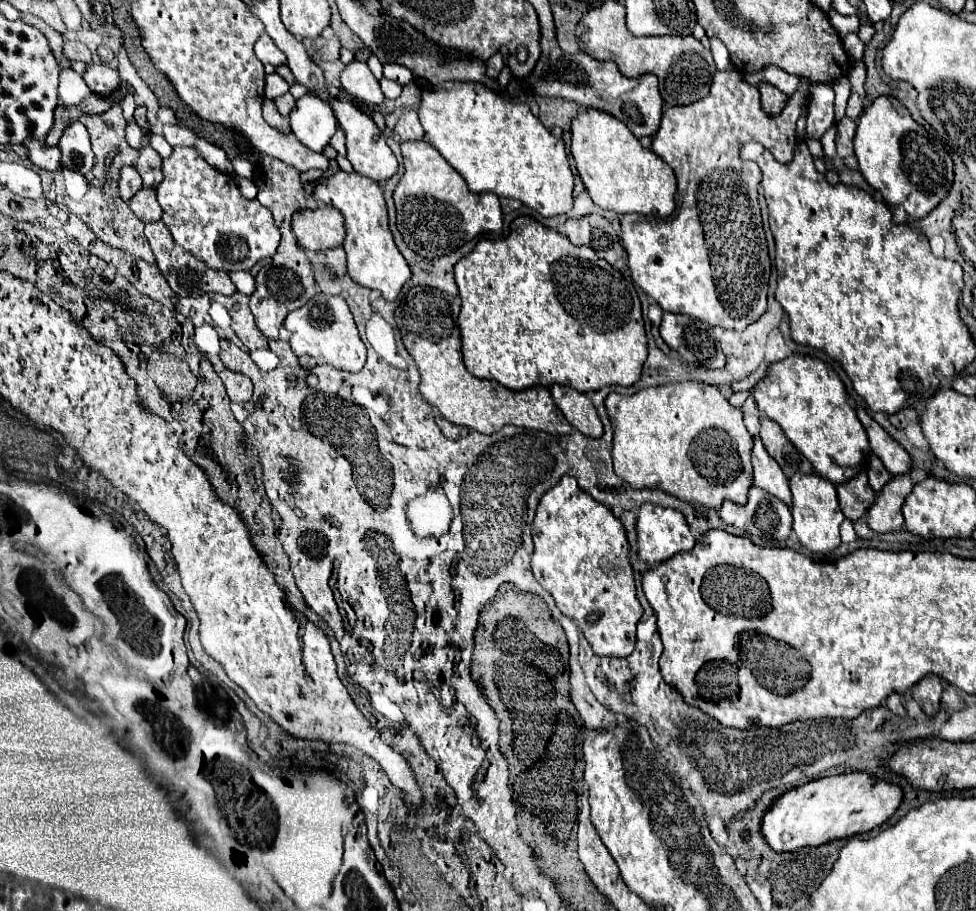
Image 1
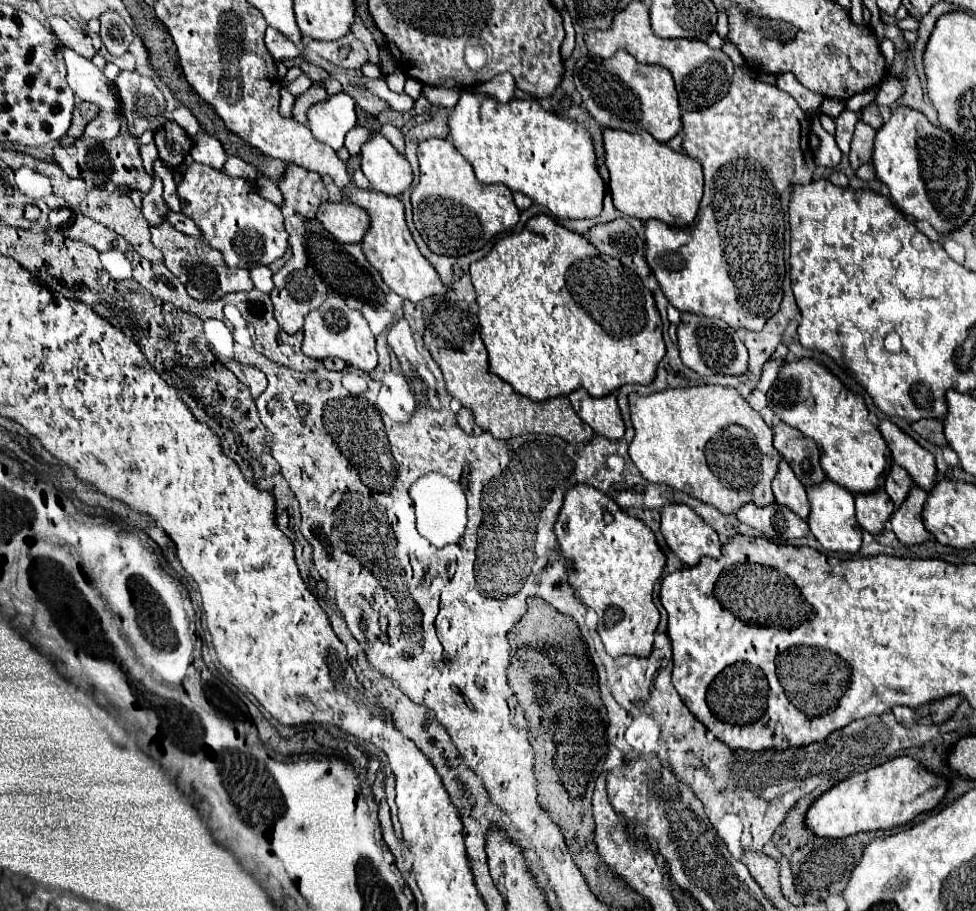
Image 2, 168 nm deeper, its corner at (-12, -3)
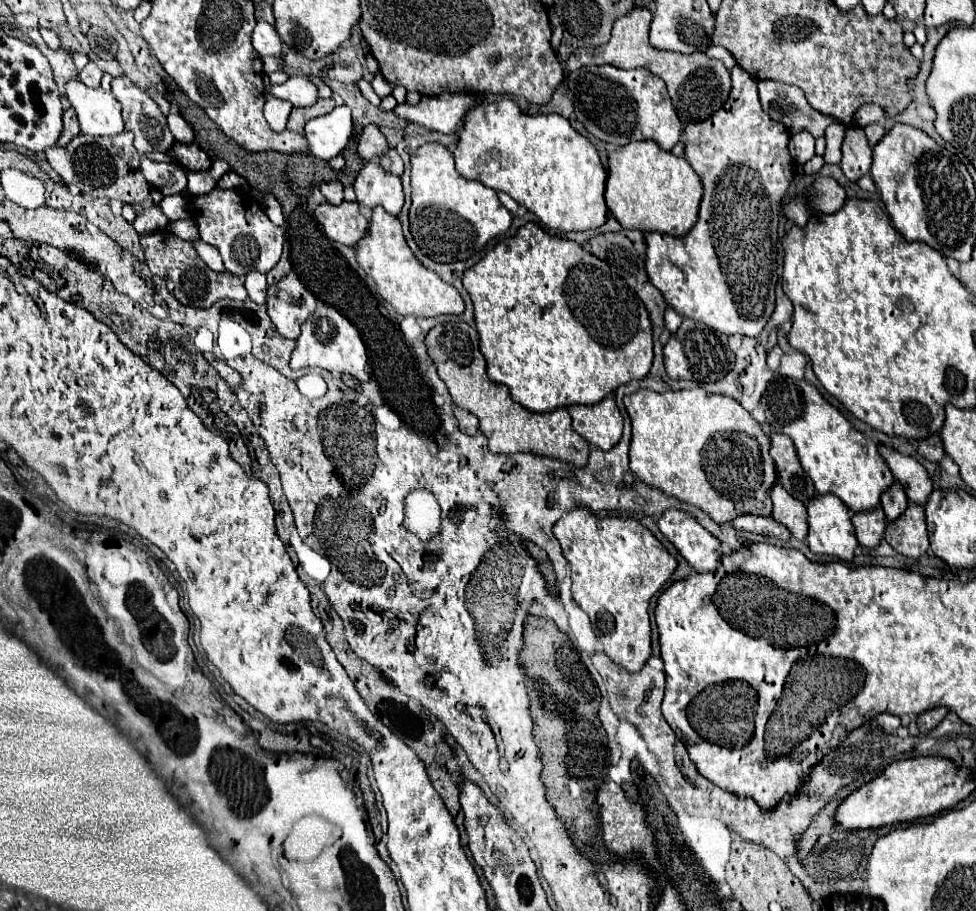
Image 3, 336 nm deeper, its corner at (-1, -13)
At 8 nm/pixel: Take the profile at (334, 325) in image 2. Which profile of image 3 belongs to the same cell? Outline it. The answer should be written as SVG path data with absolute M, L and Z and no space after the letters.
M321 303L313 311L313 315L303 323L301 335L297 339L297 347L291 355L293 369L303 369L303 367L321 367L333 373L349 373L357 377L361 383L369 379L369 369L367 369L367 351L365 345L359 337L359 331L333 307Z

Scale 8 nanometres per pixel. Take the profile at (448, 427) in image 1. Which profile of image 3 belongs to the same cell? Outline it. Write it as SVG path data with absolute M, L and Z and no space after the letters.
M455 407L455 417L459 421L459 429L467 435L477 435L479 433L479 419L473 417L471 411L463 411L461 407Z

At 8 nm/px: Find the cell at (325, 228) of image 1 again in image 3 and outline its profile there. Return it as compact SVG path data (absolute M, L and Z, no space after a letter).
M343 201L341 205L321 203L315 209L315 217L323 225L327 237L343 245L353 247L369 231L369 221L359 213L357 201L355 203Z

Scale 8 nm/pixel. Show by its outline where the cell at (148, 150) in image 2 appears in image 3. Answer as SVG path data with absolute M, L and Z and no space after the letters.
M147 157L141 159L141 171L145 179L161 193L181 193L187 187L187 175L183 169L169 163L155 163Z

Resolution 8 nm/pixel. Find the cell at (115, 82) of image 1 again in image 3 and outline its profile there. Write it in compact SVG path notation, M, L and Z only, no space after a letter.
M115 77L111 83L111 91L115 95L115 99L123 105L123 121L125 121L125 129L135 133L135 149L139 153L167 153L177 141L173 139L169 127L167 127L167 117L161 113L159 105L147 95L147 91L139 89L129 77Z

